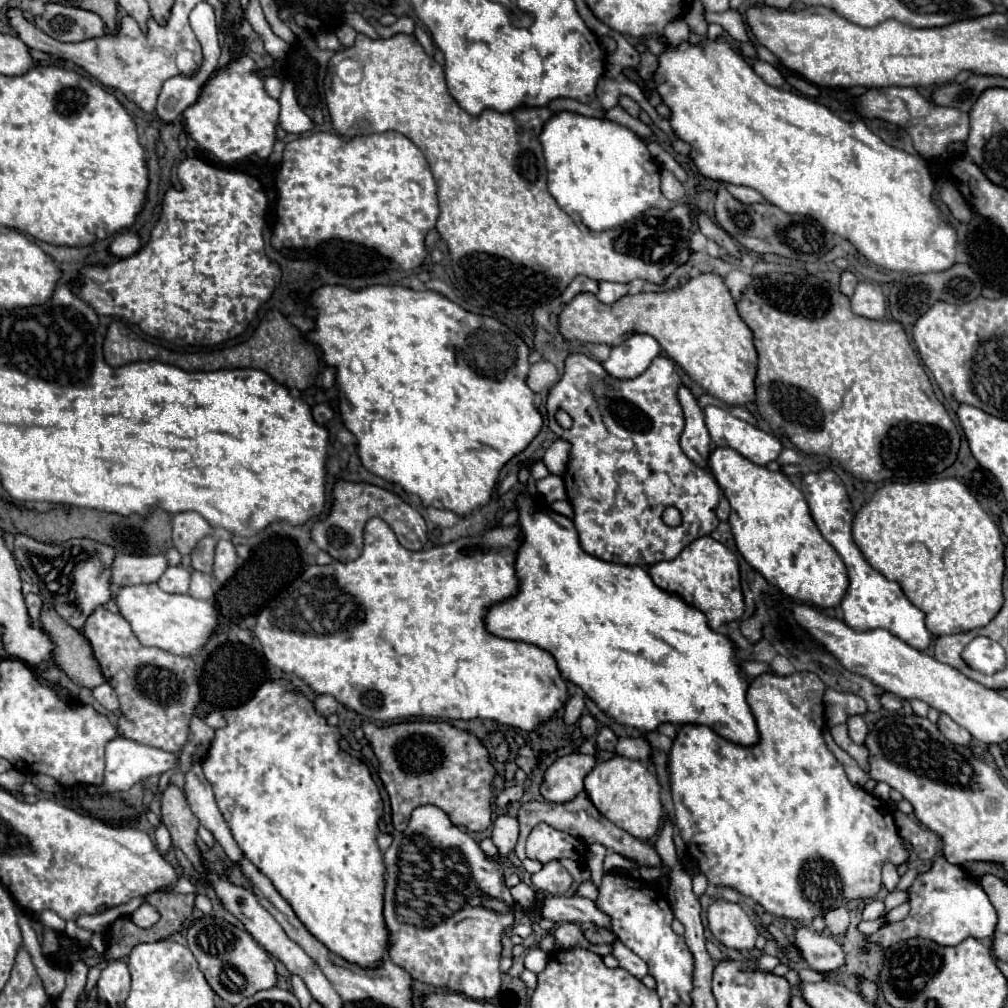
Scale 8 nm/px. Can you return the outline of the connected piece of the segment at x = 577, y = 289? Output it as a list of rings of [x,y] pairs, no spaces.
[[[575,277],[573,283],[563,291],[561,303],[563,303],[563,305],[569,303],[569,301],[571,301],[575,295],[579,295],[579,293],[597,293],[597,289],[599,289],[599,283],[597,283],[597,281],[593,281],[593,279],[589,279],[589,277]]]

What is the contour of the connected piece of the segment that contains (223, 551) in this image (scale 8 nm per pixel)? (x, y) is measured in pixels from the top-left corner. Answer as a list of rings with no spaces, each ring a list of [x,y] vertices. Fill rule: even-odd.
[[[219,539],[217,547],[215,547],[215,565],[213,565],[213,573],[217,581],[227,581],[237,569],[237,553],[235,553],[235,545],[227,539]]]

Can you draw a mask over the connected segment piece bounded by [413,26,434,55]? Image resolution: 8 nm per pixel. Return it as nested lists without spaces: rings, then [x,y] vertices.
[[[416,26],[413,35],[419,41],[421,46],[424,48],[425,52],[429,55],[433,55],[434,45],[430,35],[418,26]]]

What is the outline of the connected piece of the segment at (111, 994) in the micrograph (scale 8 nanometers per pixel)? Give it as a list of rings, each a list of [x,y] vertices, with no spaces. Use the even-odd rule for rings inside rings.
[[[115,959],[109,963],[107,969],[101,971],[101,977],[97,981],[99,999],[107,1005],[121,1005],[125,1003],[131,989],[131,975],[127,961]]]

